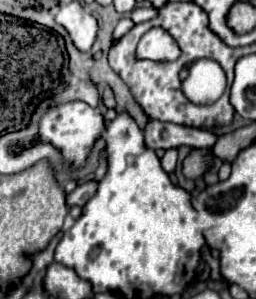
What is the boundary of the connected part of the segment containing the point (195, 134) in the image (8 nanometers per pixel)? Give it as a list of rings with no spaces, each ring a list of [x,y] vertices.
[[[148,119],[144,133],[144,145],[148,149],[170,149],[170,147],[214,147],[218,141],[216,133],[210,129],[196,129],[196,127],[182,127],[174,123],[162,123],[156,119]]]

